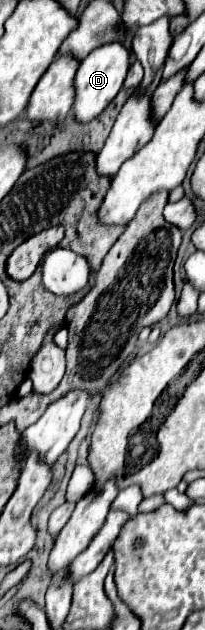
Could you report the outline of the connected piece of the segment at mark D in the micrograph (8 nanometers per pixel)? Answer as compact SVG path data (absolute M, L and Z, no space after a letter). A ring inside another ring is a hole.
M105 43L105 45L97 47L91 55L87 55L81 61L81 65L79 65L77 73L75 73L75 81L73 81L75 103L71 107L73 117L79 123L87 123L87 121L93 121L95 117L99 117L99 113L103 113L103 109L119 93L119 89L121 89L121 85L125 81L127 69L131 65L129 57L131 57L131 53L127 49L123 49L121 43Z

